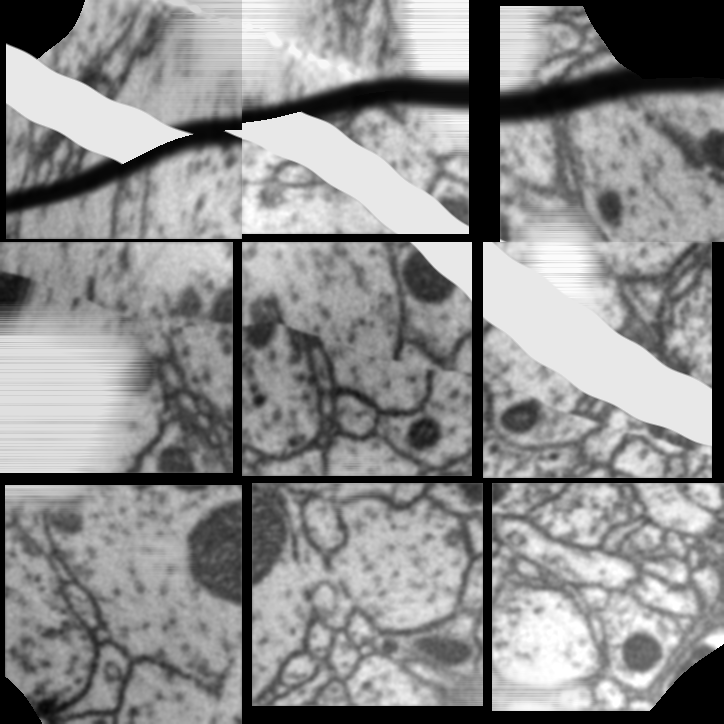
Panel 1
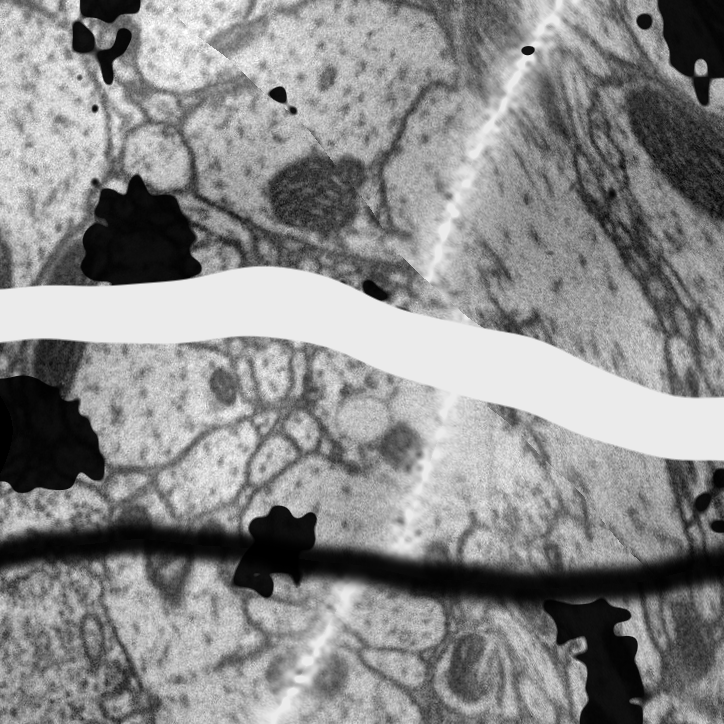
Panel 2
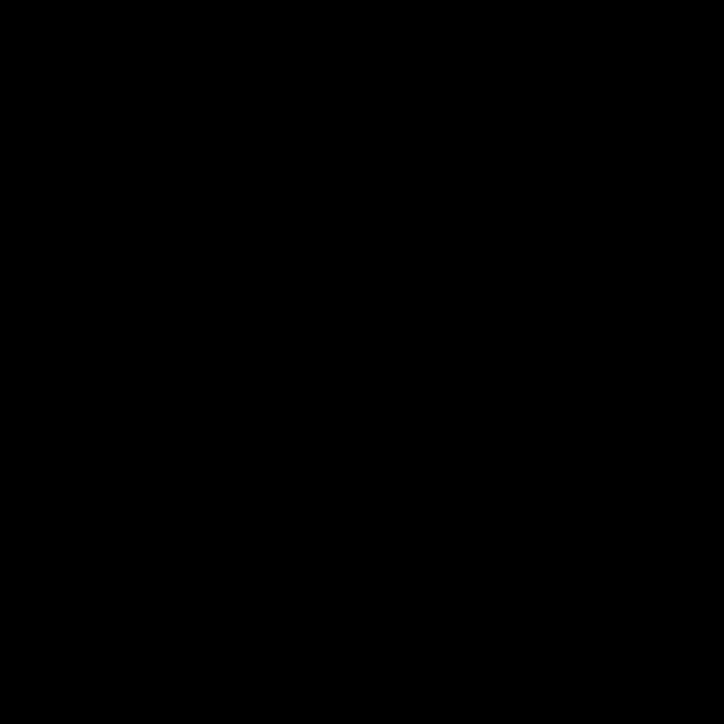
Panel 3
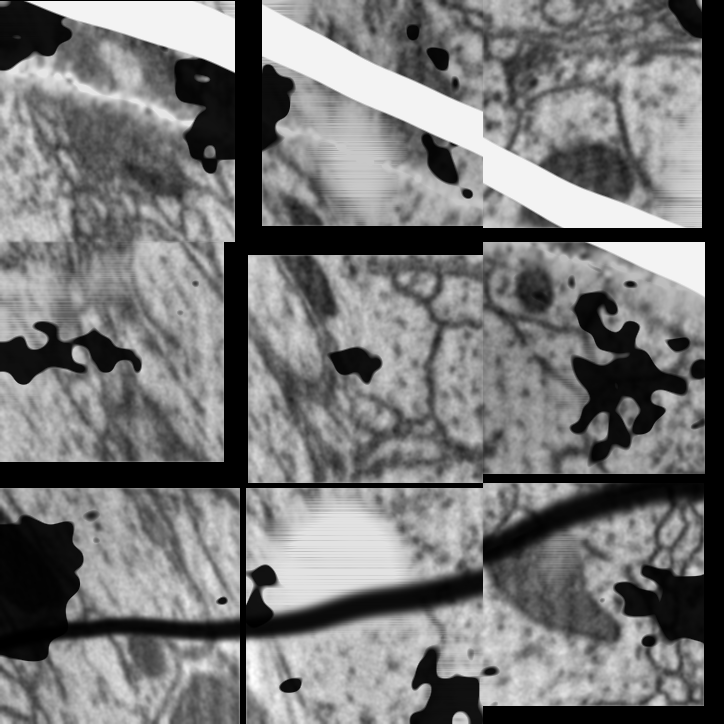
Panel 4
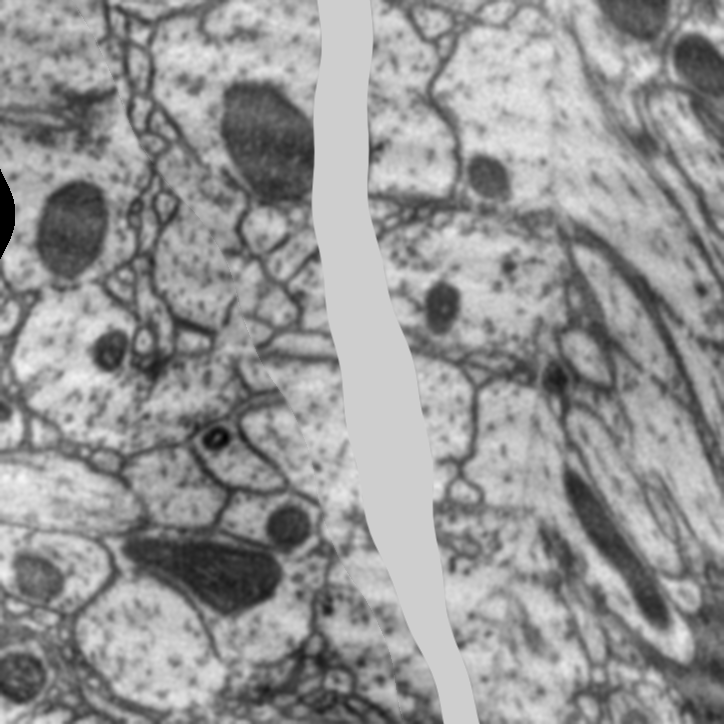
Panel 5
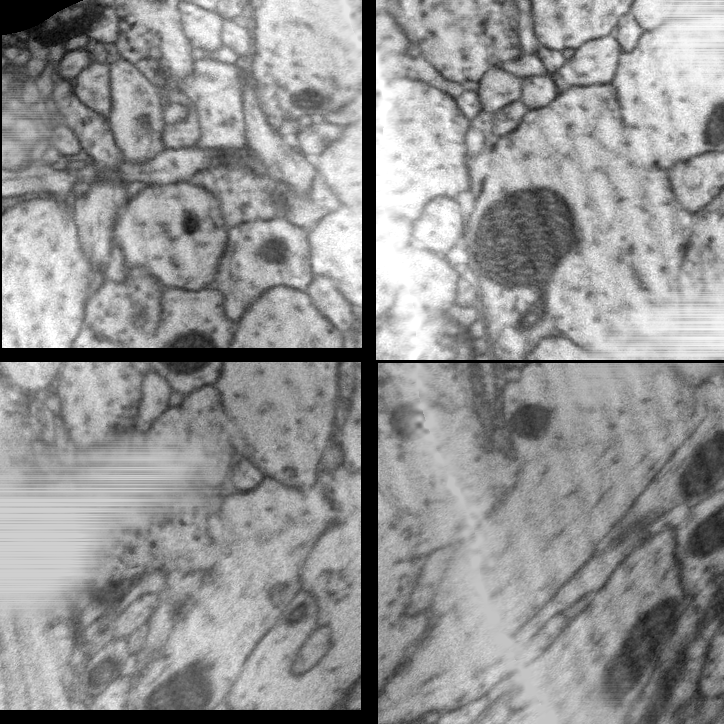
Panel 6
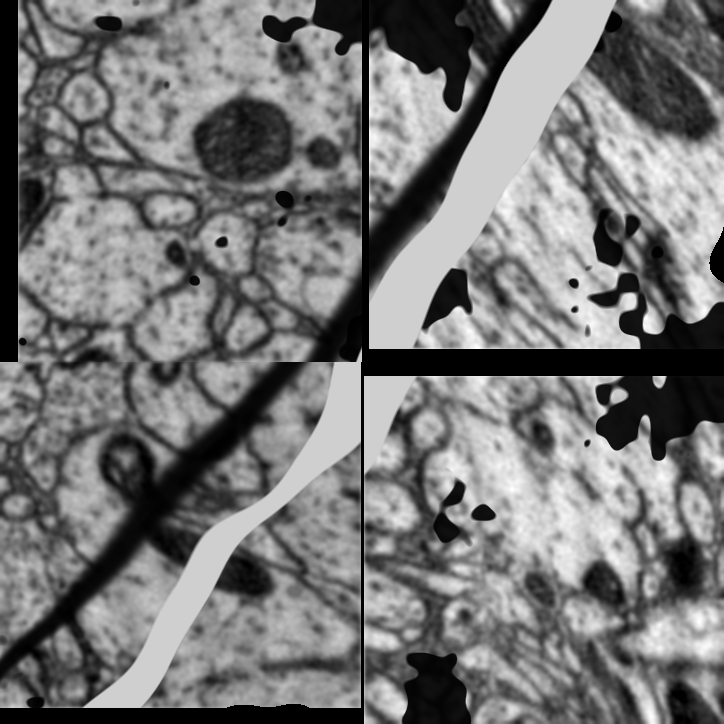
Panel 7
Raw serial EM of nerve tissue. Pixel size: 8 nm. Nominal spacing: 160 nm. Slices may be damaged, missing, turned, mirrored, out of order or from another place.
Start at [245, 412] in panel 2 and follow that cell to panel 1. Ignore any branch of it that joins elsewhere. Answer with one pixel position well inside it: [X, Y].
[403, 566]

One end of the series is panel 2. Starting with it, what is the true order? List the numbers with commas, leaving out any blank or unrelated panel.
2, 7, 1, 6, 5, 4

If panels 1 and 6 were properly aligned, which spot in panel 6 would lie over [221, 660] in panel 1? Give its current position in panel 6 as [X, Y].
[586, 160]

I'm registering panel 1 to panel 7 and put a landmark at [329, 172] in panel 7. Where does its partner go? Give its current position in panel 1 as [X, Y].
[188, 438]

